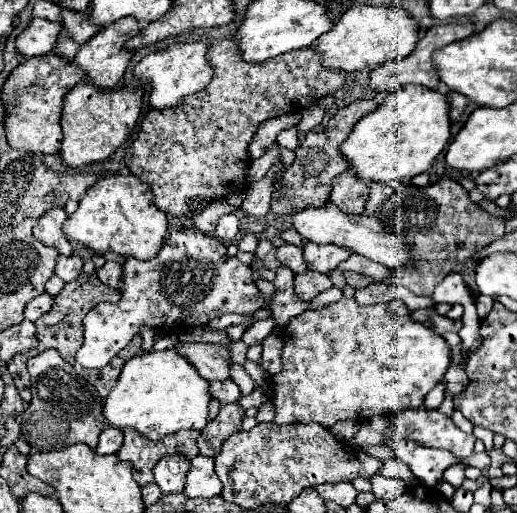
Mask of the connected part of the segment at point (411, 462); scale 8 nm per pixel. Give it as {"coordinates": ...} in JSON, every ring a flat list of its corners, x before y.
{"coordinates":[[412,439,390,441,390,447,410,467,410,471,420,479,420,483,426,487,434,487,438,483,438,479,442,477,444,469,458,463,458,459,450,451,422,447,420,443,414,443]]}

